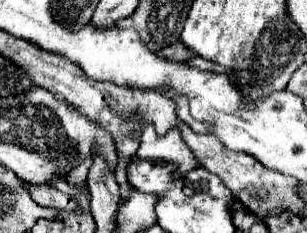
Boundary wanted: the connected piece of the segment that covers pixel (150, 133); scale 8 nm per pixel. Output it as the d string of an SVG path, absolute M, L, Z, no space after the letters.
M151 123L141 133L137 159L175 163L177 165L177 169L173 171L175 179L181 179L181 177L185 177L185 173L199 167L199 161L195 159L195 155L189 151L185 141L181 139L179 129L171 129L165 135L157 135L155 127Z

